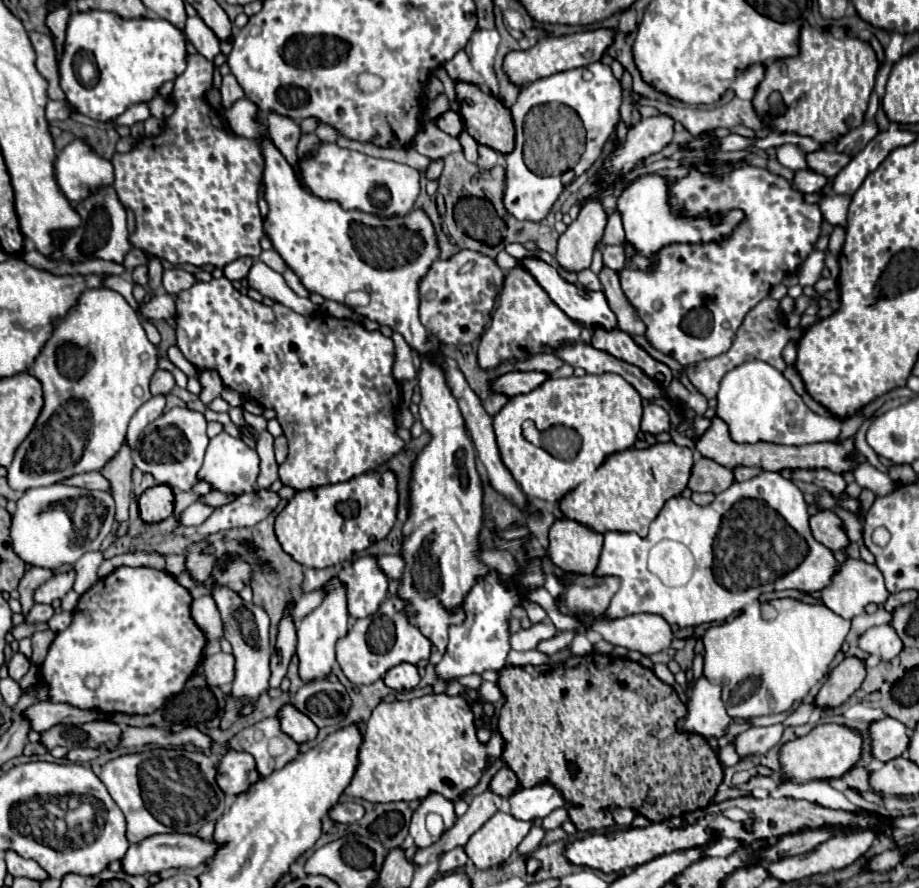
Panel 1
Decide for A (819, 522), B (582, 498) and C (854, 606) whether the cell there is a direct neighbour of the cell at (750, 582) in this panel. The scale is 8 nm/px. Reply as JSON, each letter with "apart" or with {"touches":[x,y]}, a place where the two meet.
{"A":{"touches":[815,538]},"B":{"touches":[649,523]},"C":{"touches":[830,580]}}

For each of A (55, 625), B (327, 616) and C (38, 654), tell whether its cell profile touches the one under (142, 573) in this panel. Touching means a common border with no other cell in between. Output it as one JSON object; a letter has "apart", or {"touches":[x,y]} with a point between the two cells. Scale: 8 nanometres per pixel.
{"A":{"touches":[67,625]},"B":"apart","C":{"touches":[47,650]}}

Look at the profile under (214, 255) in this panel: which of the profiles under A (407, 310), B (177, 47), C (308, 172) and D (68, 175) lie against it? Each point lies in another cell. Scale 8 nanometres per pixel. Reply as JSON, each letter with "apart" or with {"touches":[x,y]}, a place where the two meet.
{"A":{"touches":[264,161]},"B":{"touches":[183,69]},"C":"apart","D":{"touches":[113,170]}}

